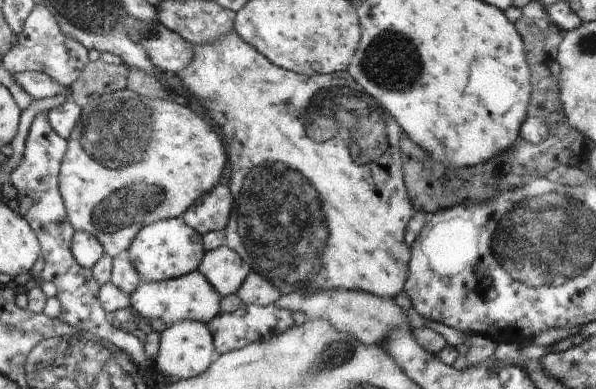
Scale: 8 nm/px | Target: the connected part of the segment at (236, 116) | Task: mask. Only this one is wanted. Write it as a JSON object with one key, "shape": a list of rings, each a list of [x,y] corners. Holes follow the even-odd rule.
{"shape":[[[234,30],[219,40],[192,46],[193,57],[178,76],[192,98],[201,103],[198,110],[215,126],[226,144],[227,172],[230,172],[230,190],[234,196],[230,230],[224,230],[230,250],[234,250],[252,271],[265,276],[281,294],[348,289],[366,291],[385,299],[397,295],[410,272],[410,247],[403,238],[408,221],[416,213],[403,181],[399,147],[403,132],[398,122],[374,102],[374,98],[358,90],[358,84],[352,82],[348,72],[306,76],[280,68],[244,42]],[[262,162],[284,162],[302,172],[308,182],[282,164],[260,166]],[[318,194],[322,198],[326,224],[320,212]]]}

